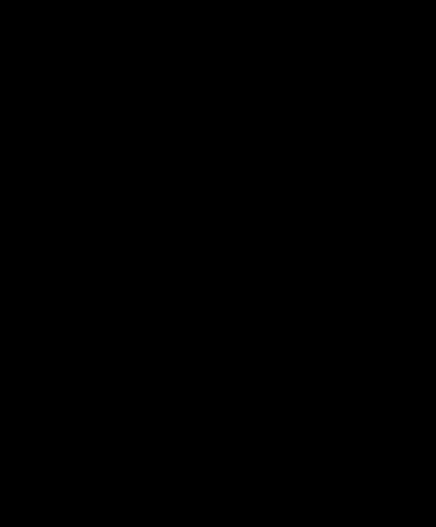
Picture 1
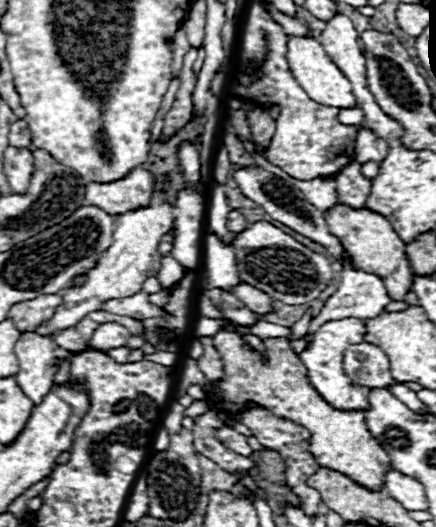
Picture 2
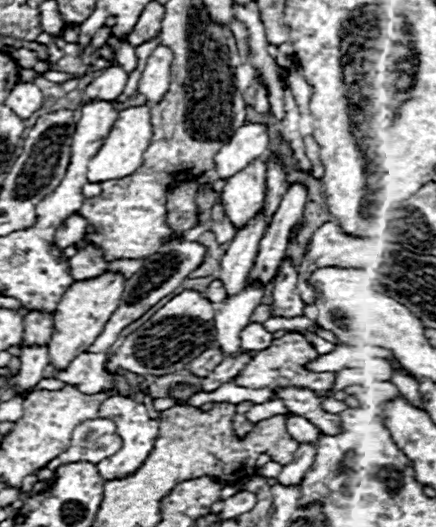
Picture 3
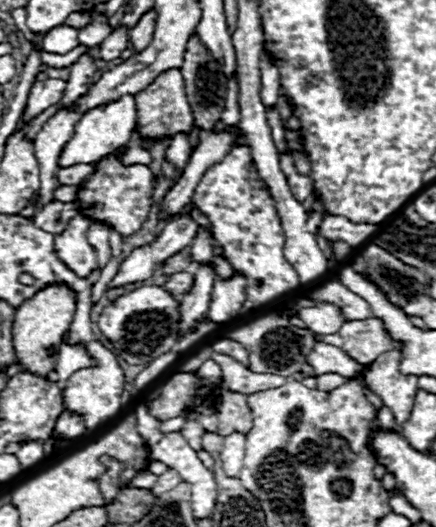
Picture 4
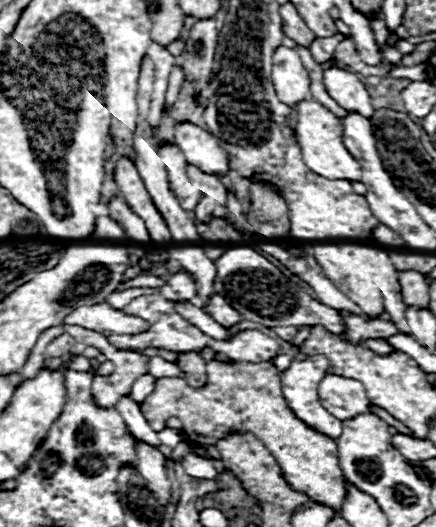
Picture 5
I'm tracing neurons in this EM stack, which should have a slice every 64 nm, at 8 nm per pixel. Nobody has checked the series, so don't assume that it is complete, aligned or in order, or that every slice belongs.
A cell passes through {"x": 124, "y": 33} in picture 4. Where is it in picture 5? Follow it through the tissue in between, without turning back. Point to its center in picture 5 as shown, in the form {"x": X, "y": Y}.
{"x": 344, "y": 88}

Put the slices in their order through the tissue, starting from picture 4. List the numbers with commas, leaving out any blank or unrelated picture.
4, 2, 3, 5

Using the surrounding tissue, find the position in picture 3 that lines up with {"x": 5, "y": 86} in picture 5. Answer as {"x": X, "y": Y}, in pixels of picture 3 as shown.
{"x": 418, "y": 77}

